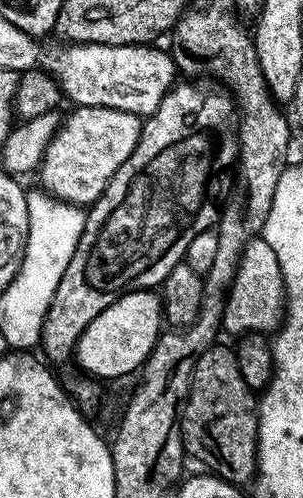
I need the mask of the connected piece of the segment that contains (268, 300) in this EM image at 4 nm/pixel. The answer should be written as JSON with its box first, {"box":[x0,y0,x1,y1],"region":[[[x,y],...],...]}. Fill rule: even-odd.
{"box":[223,236,287,336],"region":[[[262,236],[255,238],[243,249],[237,276],[225,303],[223,330],[234,336],[270,335],[282,326],[286,304],[287,289],[283,283],[281,264],[277,264],[277,255]]]}

